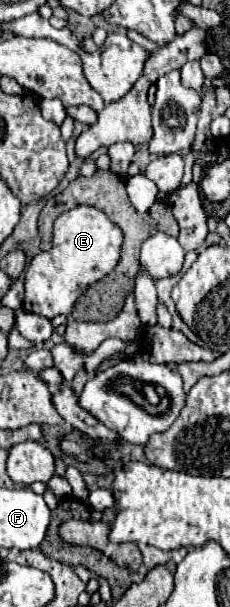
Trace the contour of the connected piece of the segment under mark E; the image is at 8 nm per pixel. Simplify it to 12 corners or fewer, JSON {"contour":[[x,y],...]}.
{"contour":[[77,205],[25,271],[23,309],[69,315],[115,269],[121,229]]}

